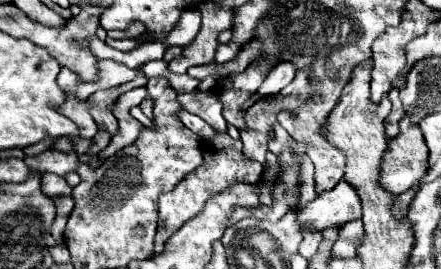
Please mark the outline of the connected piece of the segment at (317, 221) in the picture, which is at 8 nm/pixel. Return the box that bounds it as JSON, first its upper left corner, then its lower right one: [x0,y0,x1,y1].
[298,180,362,232]

